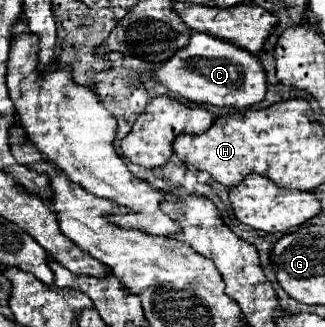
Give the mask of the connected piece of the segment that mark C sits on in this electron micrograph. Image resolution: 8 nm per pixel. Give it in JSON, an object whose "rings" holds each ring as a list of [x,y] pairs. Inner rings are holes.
{"rings":[[[193,33],[189,45],[179,49],[169,61],[161,63],[153,75],[169,89],[171,95],[191,103],[209,103],[217,107],[251,107],[261,103],[267,93],[267,75],[261,61],[253,53],[229,41],[219,41],[207,33]]]}

